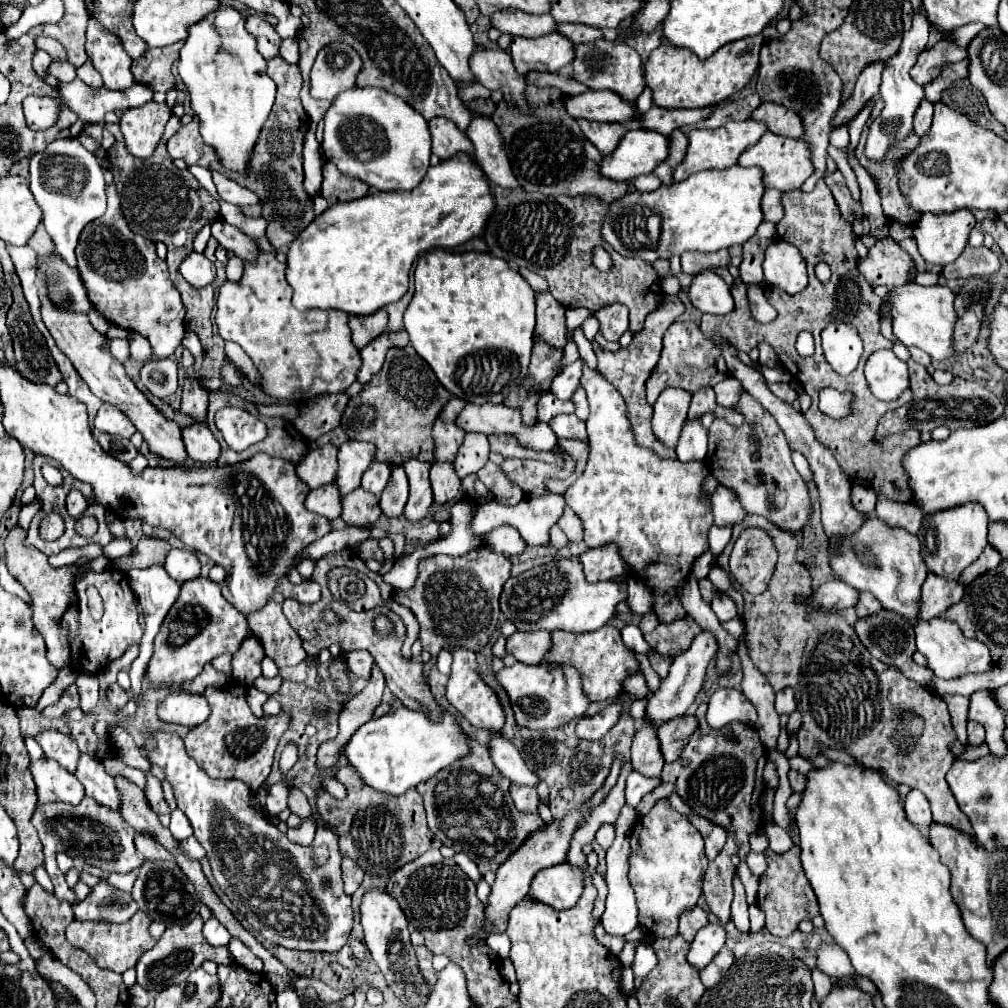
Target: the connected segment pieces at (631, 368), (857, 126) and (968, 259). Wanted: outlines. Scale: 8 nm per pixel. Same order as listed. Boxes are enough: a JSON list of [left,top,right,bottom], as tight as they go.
[[592,295,684,459],[848,103,872,151],[942,245,1000,279]]

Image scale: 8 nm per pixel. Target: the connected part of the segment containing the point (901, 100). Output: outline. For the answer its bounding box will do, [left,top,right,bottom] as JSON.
[866,7,930,161]

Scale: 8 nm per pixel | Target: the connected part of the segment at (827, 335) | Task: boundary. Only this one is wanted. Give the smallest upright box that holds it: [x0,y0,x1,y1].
[822,323,862,375]

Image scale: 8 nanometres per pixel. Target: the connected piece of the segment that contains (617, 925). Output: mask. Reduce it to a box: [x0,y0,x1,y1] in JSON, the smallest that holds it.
[600,803,638,935]

